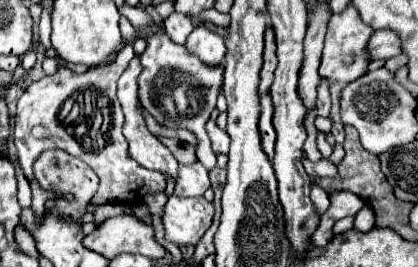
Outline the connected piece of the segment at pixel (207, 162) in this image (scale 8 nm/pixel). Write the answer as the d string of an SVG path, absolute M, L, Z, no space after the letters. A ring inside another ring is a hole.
M163 33L163 35L147 39L147 51L141 55L141 67L143 69L141 69L141 75L137 77L137 83L139 83L139 97L141 97L143 109L147 109L155 117L155 121L163 127L171 127L171 129L183 127L183 129L191 131L197 137L197 159L201 161L201 165L207 171L211 171L215 167L215 153L211 149L211 141L205 131L205 123L209 121L211 111L215 109L217 95L223 85L223 65L213 67L213 65L199 61L195 55L187 53L187 49L183 45L169 41L169 37ZM181 83L189 83L189 85L199 83L197 91L205 95L203 109L193 117L185 117L185 115L177 113L177 105L173 101L173 89L179 87Z

